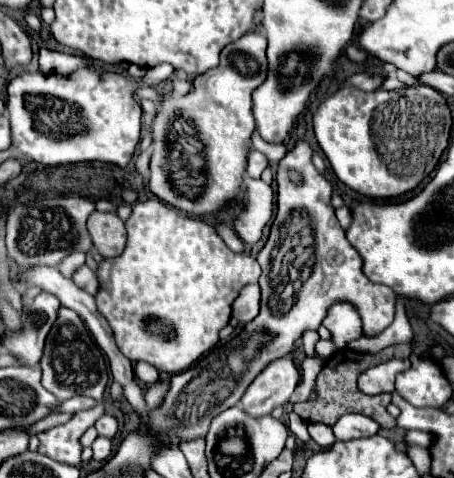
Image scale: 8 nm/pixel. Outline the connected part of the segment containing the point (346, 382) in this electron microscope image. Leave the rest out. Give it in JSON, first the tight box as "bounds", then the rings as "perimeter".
{"bounds":[293,344,409,428],"perimeter":[[[397,344],[397,346],[389,346],[377,354],[363,354],[363,352],[355,352],[351,348],[341,348],[337,350],[327,364],[323,366],[323,370],[317,376],[317,400],[307,402],[305,406],[293,406],[295,414],[299,414],[305,422],[321,422],[327,426],[333,426],[341,416],[357,412],[357,414],[365,414],[373,420],[377,420],[379,424],[383,424],[385,428],[395,428],[395,418],[387,412],[387,404],[391,402],[391,396],[365,396],[363,392],[359,392],[357,388],[357,378],[363,370],[367,370],[367,366],[377,366],[381,362],[387,362],[391,358],[405,358],[409,356],[409,346],[407,344]]]}

